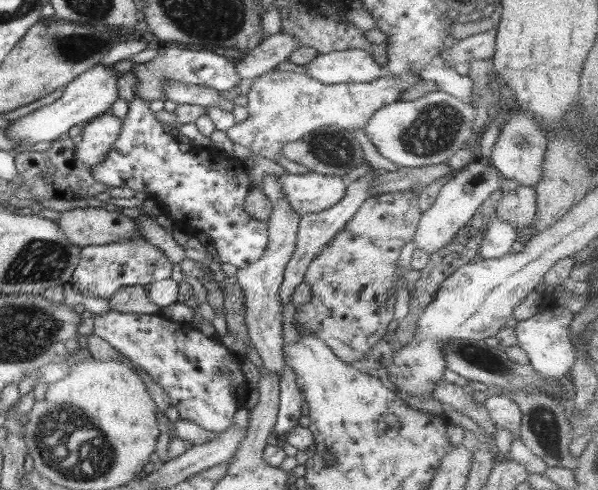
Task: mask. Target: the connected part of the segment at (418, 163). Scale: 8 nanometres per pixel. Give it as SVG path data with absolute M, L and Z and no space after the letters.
M438 90L413 101L395 100L383 106L364 129L384 158L406 168L420 168L444 164L455 152L465 148L474 134L474 118L474 104Z

